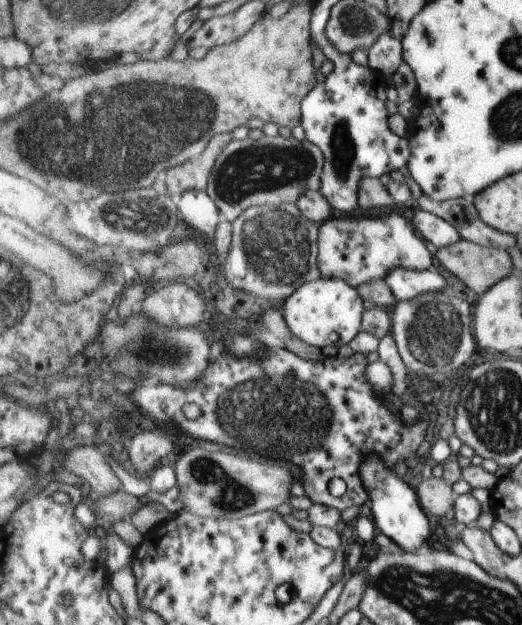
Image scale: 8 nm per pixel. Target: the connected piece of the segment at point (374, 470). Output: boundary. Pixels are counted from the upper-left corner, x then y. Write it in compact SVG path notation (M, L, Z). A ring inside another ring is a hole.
M371 455L362 467L361 475L365 480L367 489L373 496L372 510L377 522L377 526L399 545L404 551L420 551L424 546L428 546L428 538L432 536L432 526L430 518L426 516L421 498L417 489L410 483L407 484L402 478L398 478L380 457Z

